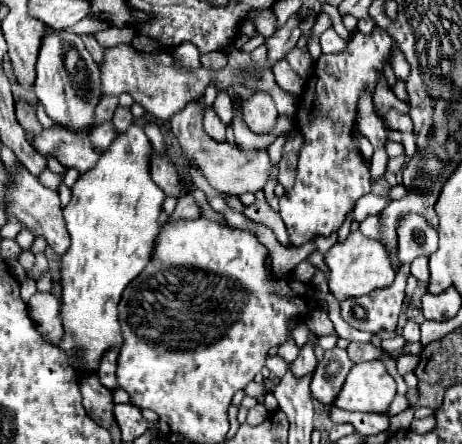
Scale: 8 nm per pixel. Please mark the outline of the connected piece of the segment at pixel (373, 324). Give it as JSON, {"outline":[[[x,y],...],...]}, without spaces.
{"outline":[[[410,263],[402,264],[396,281],[390,287],[376,289],[370,295],[340,301],[342,319],[360,331],[394,331],[402,301],[406,297],[405,288],[410,275]]]}

